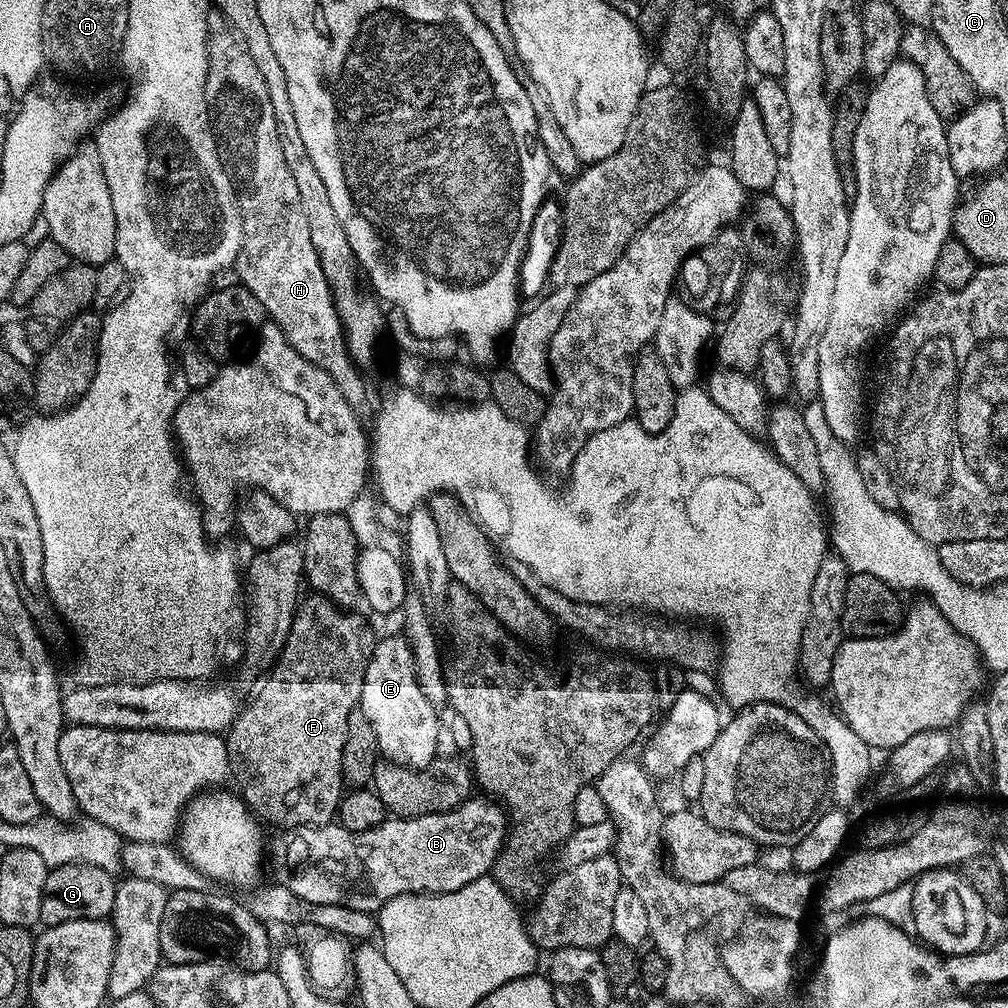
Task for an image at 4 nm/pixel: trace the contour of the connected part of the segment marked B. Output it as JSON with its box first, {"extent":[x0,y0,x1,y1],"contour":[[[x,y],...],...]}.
{"extent":[270,798,510,913],"contour":[[[469,798],[464,803],[459,804],[454,810],[443,812],[442,814],[426,814],[425,816],[415,816],[409,820],[399,818],[386,818],[378,826],[374,826],[370,830],[362,830],[361,832],[351,832],[346,830],[340,823],[333,822],[331,824],[317,824],[310,828],[294,828],[287,835],[280,834],[276,841],[270,844],[270,868],[272,864],[272,872],[275,883],[283,885],[294,893],[298,898],[302,898],[311,904],[329,904],[330,906],[346,906],[350,910],[362,910],[363,912],[379,913],[381,906],[386,902],[390,902],[399,896],[414,896],[423,894],[426,896],[437,896],[439,892],[453,892],[454,890],[462,890],[462,886],[470,886],[470,882],[474,882],[478,878],[489,875],[492,870],[492,863],[498,858],[500,849],[504,846],[506,833],[510,827],[506,812],[499,803],[493,802],[488,798],[480,798],[484,800],[476,800],[477,798]]]}

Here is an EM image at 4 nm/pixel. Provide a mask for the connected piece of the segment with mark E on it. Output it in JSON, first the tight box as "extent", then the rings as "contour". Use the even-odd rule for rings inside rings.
{"extent":[358,635,440,770],"contour":[[[403,635],[388,636],[385,640],[384,637],[377,639],[374,654],[366,666],[366,678],[362,682],[358,708],[364,712],[374,728],[379,755],[383,759],[392,760],[413,770],[427,768],[433,760],[437,759],[436,747],[440,744],[440,720],[436,717],[438,710],[428,701],[426,694],[422,694],[422,686],[418,686],[412,645]]]}

